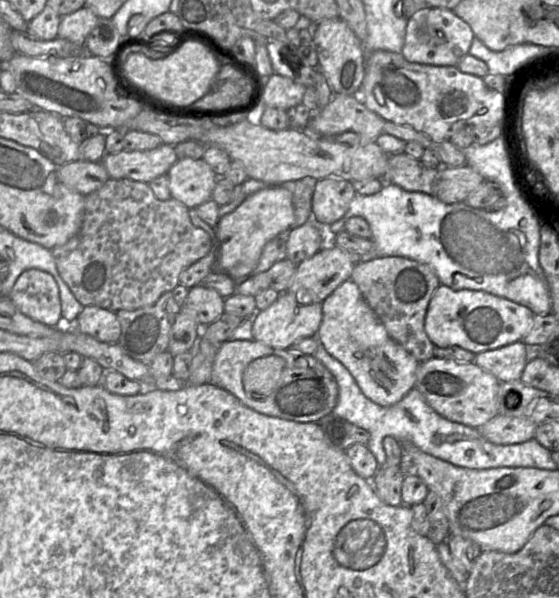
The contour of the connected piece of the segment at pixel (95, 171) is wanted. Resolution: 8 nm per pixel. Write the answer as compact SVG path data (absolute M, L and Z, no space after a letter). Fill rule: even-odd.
M85 160L59 166L57 175L65 186L84 196L96 191L110 179L102 162Z

